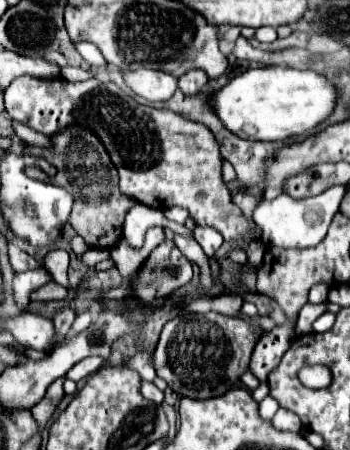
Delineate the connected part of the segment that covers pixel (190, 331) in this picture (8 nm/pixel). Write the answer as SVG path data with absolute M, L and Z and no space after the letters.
M209 311L205 315L183 313L167 321L153 351L153 367L181 397L211 399L235 387L249 367L253 347L261 333L247 321Z

